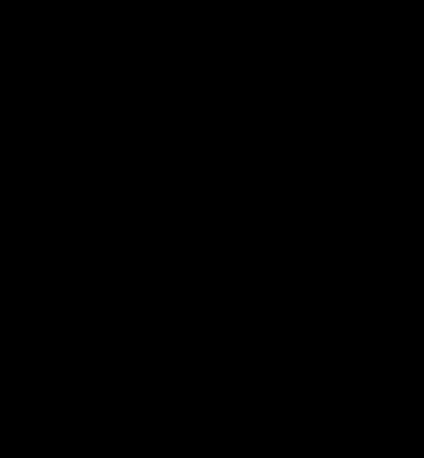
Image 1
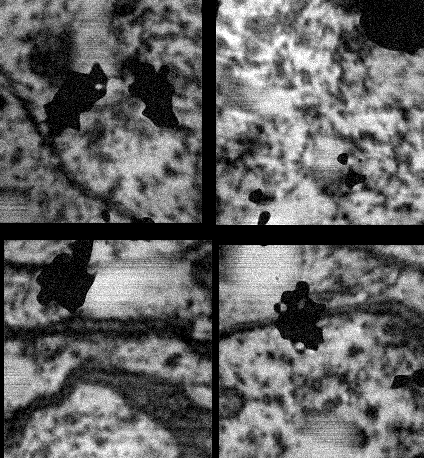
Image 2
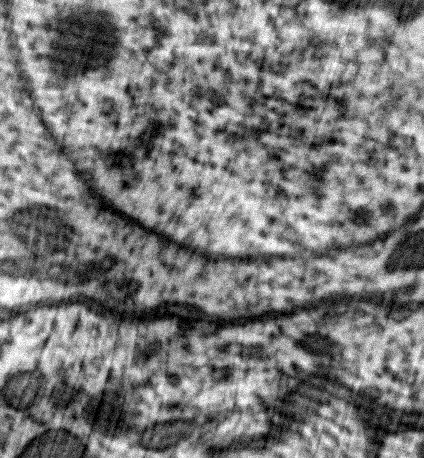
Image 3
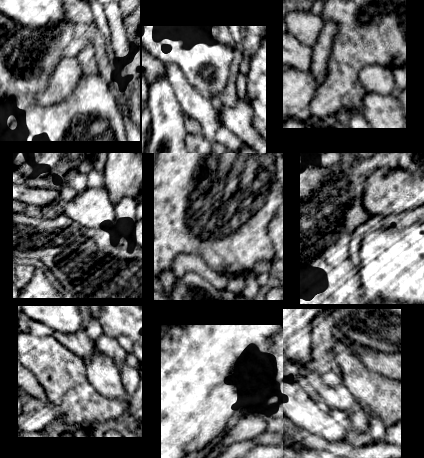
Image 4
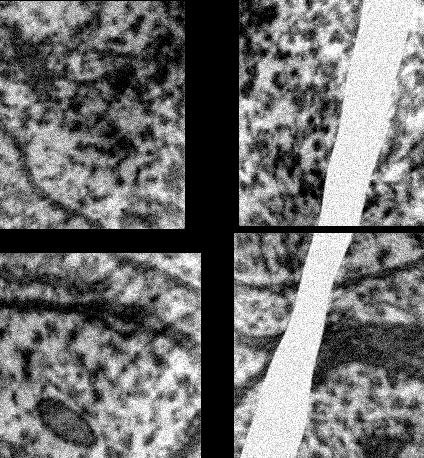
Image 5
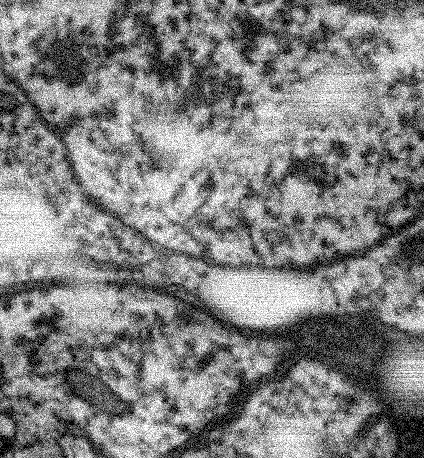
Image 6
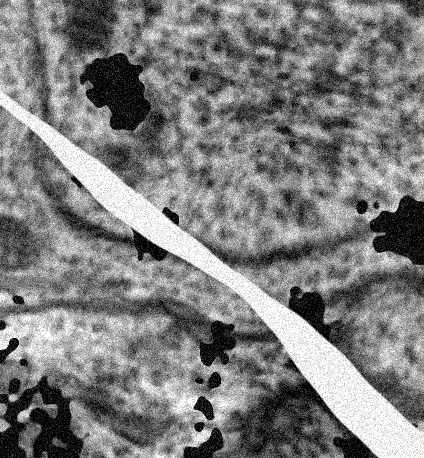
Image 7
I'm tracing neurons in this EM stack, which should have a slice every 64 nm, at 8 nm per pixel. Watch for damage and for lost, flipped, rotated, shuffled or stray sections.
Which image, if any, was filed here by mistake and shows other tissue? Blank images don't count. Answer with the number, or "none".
4

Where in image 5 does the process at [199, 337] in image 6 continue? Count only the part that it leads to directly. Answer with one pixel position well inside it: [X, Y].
[139, 405]

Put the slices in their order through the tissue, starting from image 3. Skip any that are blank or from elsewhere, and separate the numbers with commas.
3, 7, 2, 6, 5

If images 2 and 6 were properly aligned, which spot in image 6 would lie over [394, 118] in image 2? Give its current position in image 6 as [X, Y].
[391, 118]

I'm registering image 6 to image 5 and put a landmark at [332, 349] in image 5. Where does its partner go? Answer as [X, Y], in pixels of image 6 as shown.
[291, 340]

